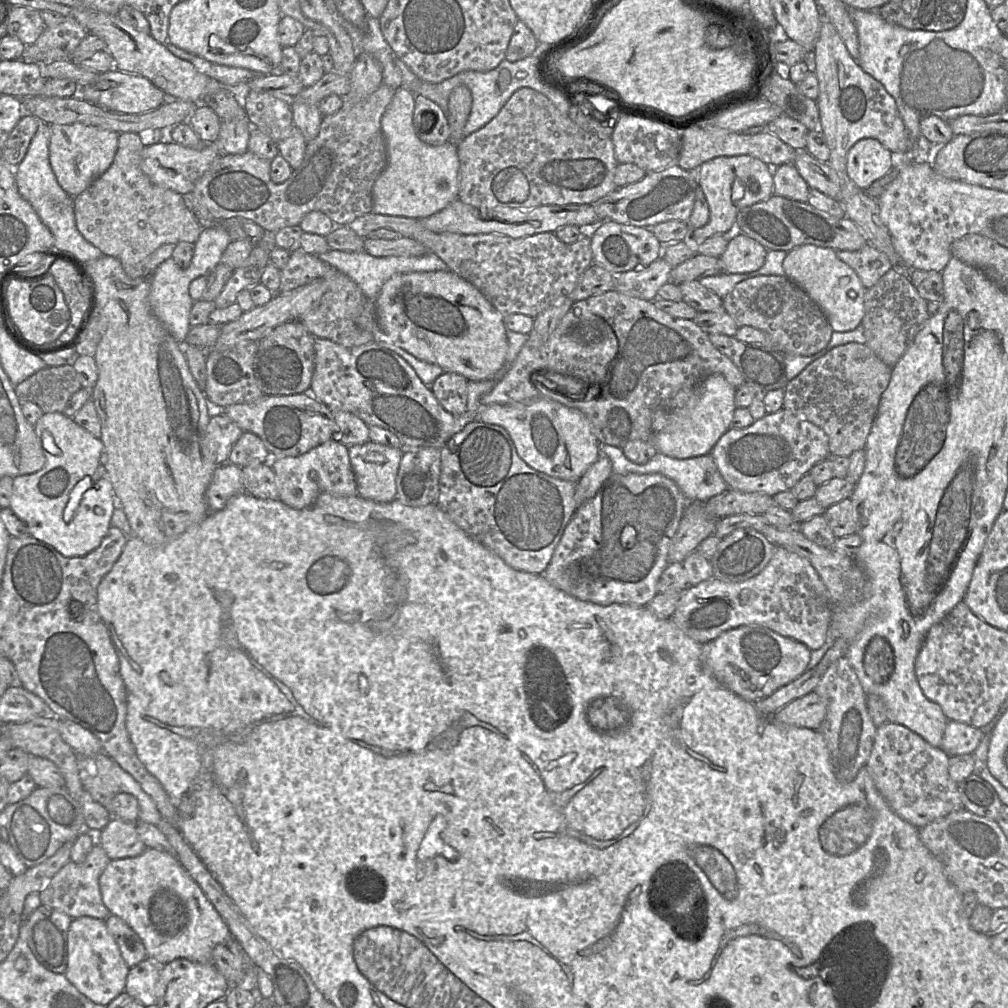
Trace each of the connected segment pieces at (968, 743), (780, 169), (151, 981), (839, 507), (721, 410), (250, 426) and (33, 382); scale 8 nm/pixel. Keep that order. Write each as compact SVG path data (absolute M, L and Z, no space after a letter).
M949 720L940 748L948 756L972 754L978 747L984 732L966 723Z
M785 163L772 169L774 195L808 202L810 188L793 163Z
M146 957L136 966L129 969L124 991L145 1007L155 1003L155 986L162 965Z
M850 498L827 508L823 516L836 538L857 533L859 529L860 514Z
M713 374L690 390L680 390L672 400L672 411L664 427L653 434L650 442L655 449L672 458L692 458L709 454L719 438L730 428L736 409L734 398L736 388L730 385L721 374Z
M312 394L264 396L242 404L232 404L222 410L243 431L257 435L272 458L300 456L332 439L336 428L333 411Z
M72 365L48 366L15 386L22 402L36 403L44 413L63 412L70 397L82 388Z

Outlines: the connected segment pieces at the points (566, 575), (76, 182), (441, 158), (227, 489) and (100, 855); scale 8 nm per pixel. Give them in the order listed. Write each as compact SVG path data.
M612 473L593 498L577 507L548 566L539 575L579 600L646 606L658 593L658 580L669 565L669 547L688 502L676 483L662 474Z
M82 123L51 124L49 162L60 187L70 196L84 192L112 164L119 133Z
M398 87L382 115L381 128L388 161L373 186L372 213L422 219L441 211L458 198L457 146L451 141L433 146L418 138L413 125L415 96L409 88Z
M229 462L216 467L206 490L210 512L223 509L231 497L244 492L241 471L240 466Z
M95 842L83 863L70 860L39 892L41 905L56 909L72 919L84 916L107 919L110 913L102 901L99 878L109 861L105 850Z

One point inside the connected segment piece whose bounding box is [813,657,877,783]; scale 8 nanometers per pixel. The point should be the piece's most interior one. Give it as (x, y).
(848, 730)

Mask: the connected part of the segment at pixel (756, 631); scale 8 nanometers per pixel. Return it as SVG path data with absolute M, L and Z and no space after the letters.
M742 625L703 644L703 665L723 686L749 702L767 698L806 671L811 650L760 625Z

